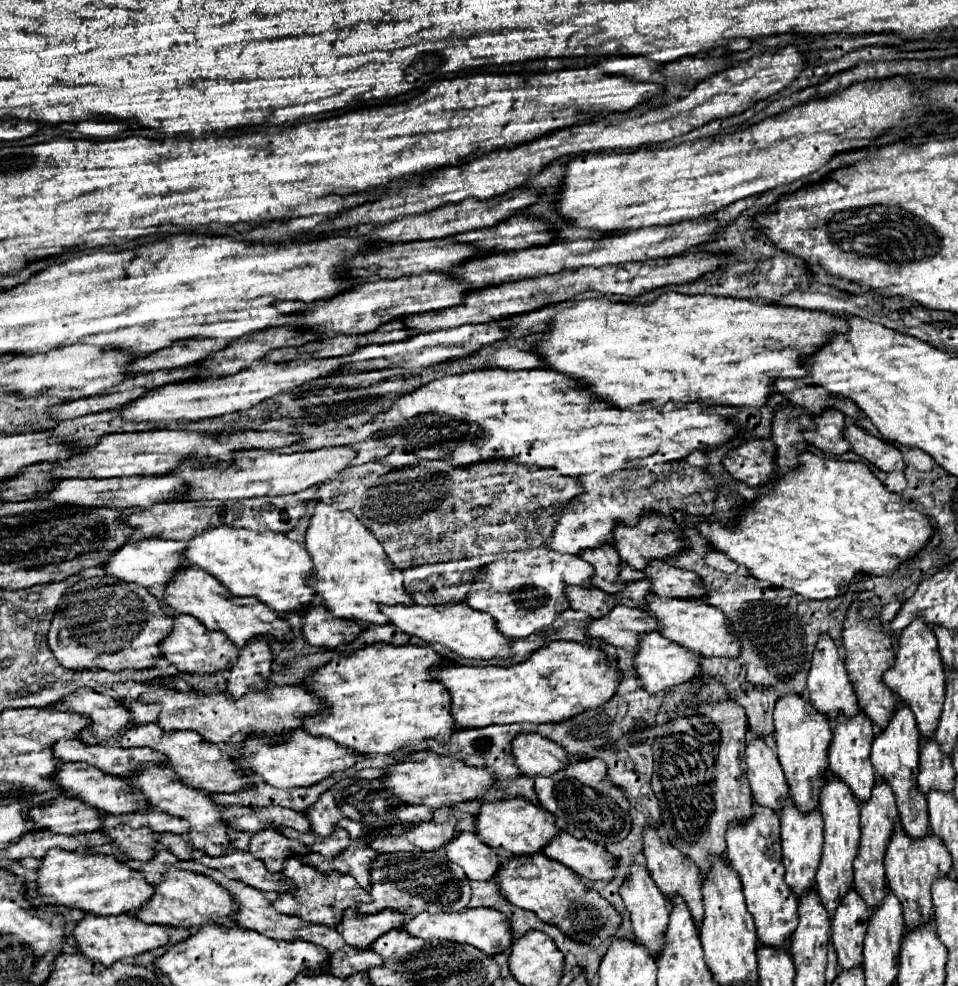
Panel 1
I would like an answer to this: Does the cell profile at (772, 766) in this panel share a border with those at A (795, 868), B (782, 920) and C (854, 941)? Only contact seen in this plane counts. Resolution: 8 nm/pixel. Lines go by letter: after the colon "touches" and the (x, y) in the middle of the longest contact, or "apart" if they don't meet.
A: touches (782, 803)
B: touches (766, 806)
C: apart

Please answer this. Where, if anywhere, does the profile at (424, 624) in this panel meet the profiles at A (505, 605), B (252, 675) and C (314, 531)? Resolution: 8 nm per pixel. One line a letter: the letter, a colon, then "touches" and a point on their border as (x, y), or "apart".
A: touches (491, 617)
B: apart
C: touches (390, 605)

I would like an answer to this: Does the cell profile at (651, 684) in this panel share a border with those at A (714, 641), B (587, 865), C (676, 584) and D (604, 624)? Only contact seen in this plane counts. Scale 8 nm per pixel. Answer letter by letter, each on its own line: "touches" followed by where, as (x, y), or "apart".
A: touches (676, 643)
B: apart
C: apart
D: touches (640, 635)

